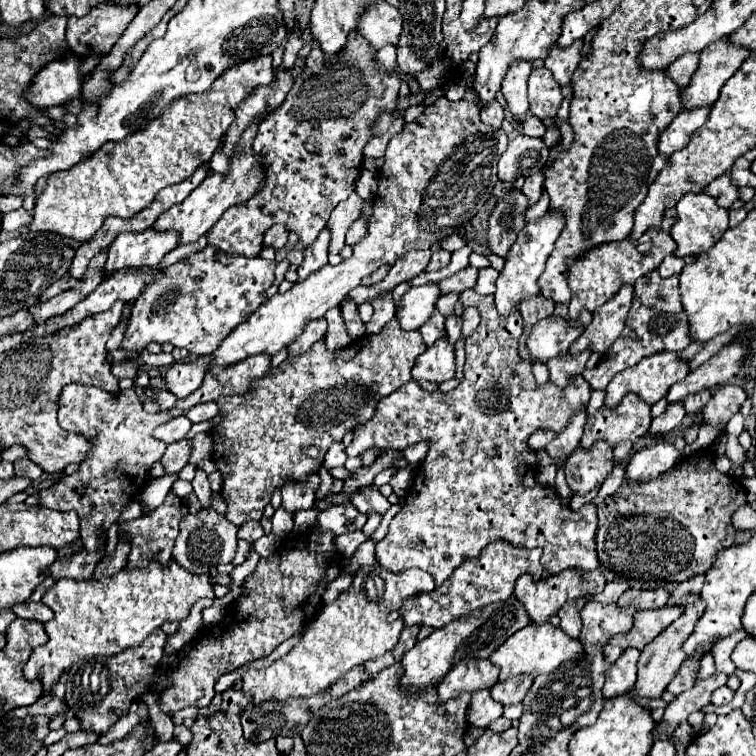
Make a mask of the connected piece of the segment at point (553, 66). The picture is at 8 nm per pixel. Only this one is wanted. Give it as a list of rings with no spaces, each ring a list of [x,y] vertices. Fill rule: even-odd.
[[[575,40],[567,48],[561,48],[557,44],[551,46],[549,56],[545,58],[545,68],[549,68],[553,72],[555,80],[561,86],[567,86],[571,82],[571,74],[581,62],[581,48],[583,48],[581,40]]]

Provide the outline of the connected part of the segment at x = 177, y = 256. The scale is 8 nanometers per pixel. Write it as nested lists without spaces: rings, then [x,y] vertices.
[[[205,233],[199,240],[193,243],[179,245],[177,248],[165,255],[162,263],[157,266],[150,266],[150,269],[163,270],[167,266],[174,264],[182,259],[187,258],[189,255],[202,250],[207,246],[207,233]]]

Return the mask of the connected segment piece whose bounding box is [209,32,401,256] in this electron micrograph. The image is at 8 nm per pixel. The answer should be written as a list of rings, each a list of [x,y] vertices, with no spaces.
[[[351,32],[347,44],[341,52],[325,56],[317,46],[307,54],[303,72],[295,78],[293,88],[287,98],[259,124],[259,134],[255,138],[255,154],[263,156],[263,166],[267,182],[259,194],[243,204],[233,206],[223,214],[223,218],[209,230],[209,244],[217,246],[227,254],[259,256],[263,248],[263,234],[273,224],[283,222],[291,232],[299,234],[303,246],[315,242],[317,234],[327,226],[331,210],[337,202],[343,202],[355,190],[355,180],[361,172],[363,146],[371,138],[371,124],[379,112],[397,112],[395,98],[399,94],[399,74],[381,66],[375,58],[375,48],[359,34]]]

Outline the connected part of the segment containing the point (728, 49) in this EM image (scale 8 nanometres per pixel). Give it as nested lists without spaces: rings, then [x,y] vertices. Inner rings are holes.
[[[729,36],[711,42],[711,46],[701,52],[701,62],[691,84],[683,90],[685,108],[713,104],[719,98],[723,84],[735,74],[745,58],[749,58],[749,50],[733,46]]]

